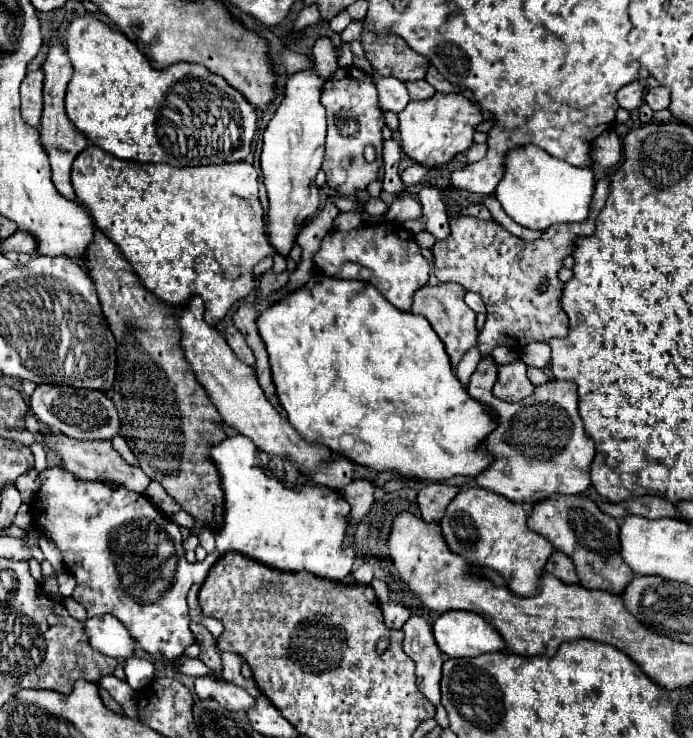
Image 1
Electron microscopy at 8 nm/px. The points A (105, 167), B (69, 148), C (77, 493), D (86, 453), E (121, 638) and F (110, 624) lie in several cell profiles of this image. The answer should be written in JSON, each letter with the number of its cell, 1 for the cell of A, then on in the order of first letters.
{"A":1,"B":2,"C":3,"D":4,"E":5,"F":5}

